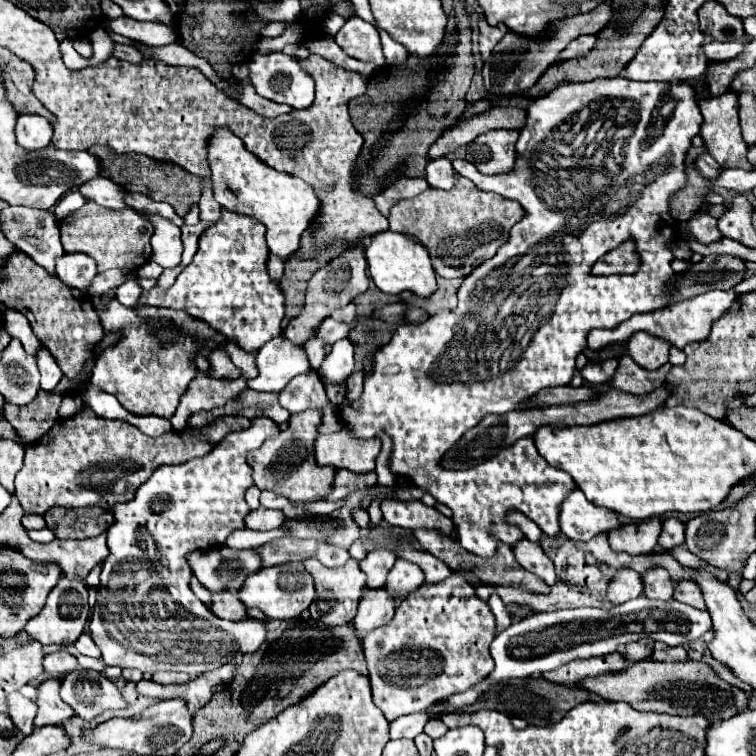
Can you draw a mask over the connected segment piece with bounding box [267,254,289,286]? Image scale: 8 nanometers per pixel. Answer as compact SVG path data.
M275 254L269 256L269 262L267 262L267 272L271 276L271 280L279 286L281 284L281 278L283 278L283 272L285 272L285 264L289 262L289 258L277 258Z

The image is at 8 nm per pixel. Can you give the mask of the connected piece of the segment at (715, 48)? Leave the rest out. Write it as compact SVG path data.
M735 40L735 42L709 42L703 46L703 52L707 54L709 60L731 60L743 52L745 40Z

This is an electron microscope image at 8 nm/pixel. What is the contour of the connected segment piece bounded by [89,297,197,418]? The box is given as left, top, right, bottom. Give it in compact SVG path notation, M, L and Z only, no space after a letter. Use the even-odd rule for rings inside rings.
M116 297L99 310L99 318L105 330L123 330L123 334L117 344L105 348L93 368L89 384L105 390L107 394L113 394L123 404L123 408L133 414L155 414L161 418L171 418L179 398L197 372L193 364L197 346L191 346L191 342L177 342L175 346L171 346L171 342L159 344L155 338L155 330L159 326L147 326L143 318L135 318L135 310L120 304Z

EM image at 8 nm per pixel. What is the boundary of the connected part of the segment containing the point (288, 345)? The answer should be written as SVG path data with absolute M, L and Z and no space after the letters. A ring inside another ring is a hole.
M283 336L269 340L257 354L259 376L247 386L257 392L281 392L291 378L311 370L303 348L295 346Z

